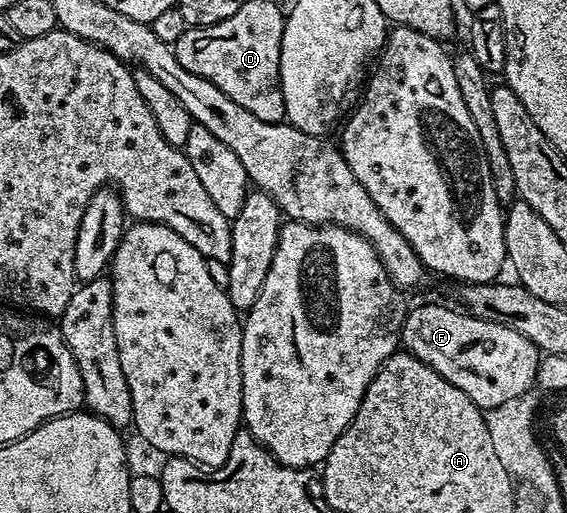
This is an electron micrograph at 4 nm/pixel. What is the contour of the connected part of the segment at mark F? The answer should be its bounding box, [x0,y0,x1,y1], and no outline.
[401,304,542,410]

